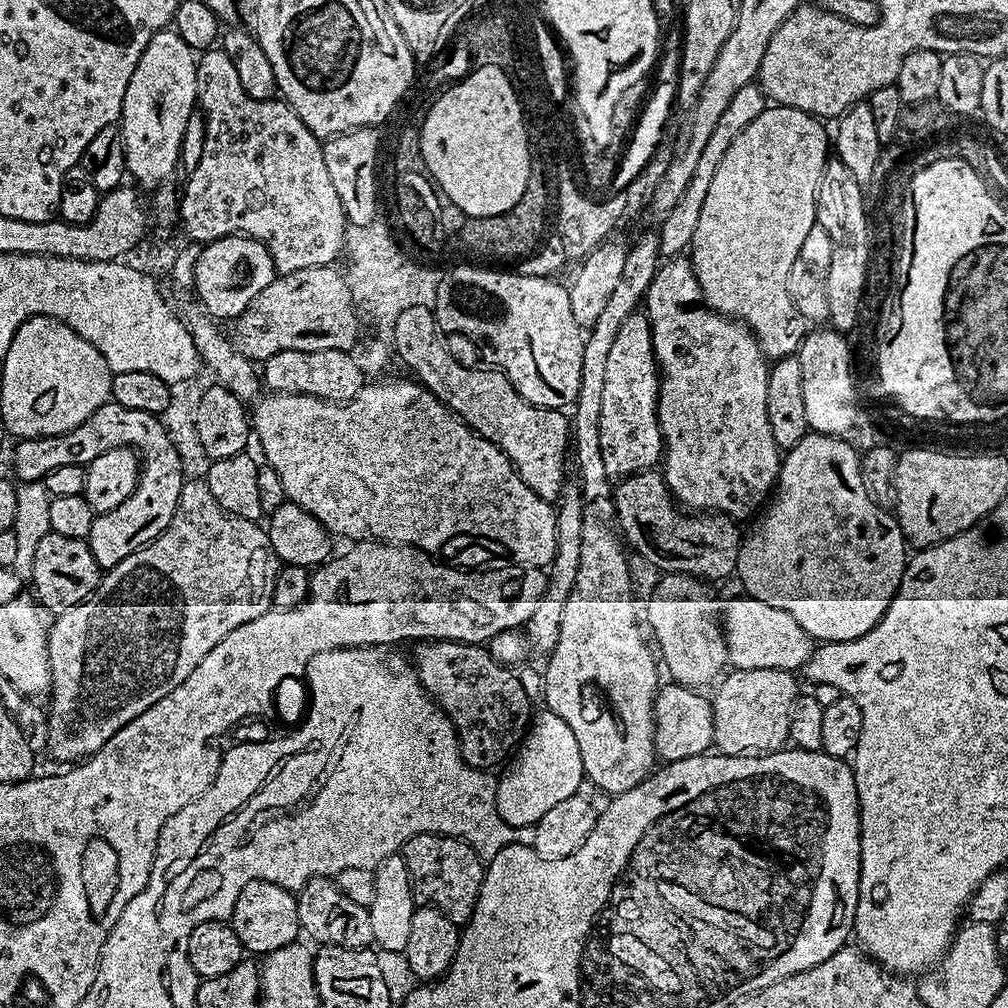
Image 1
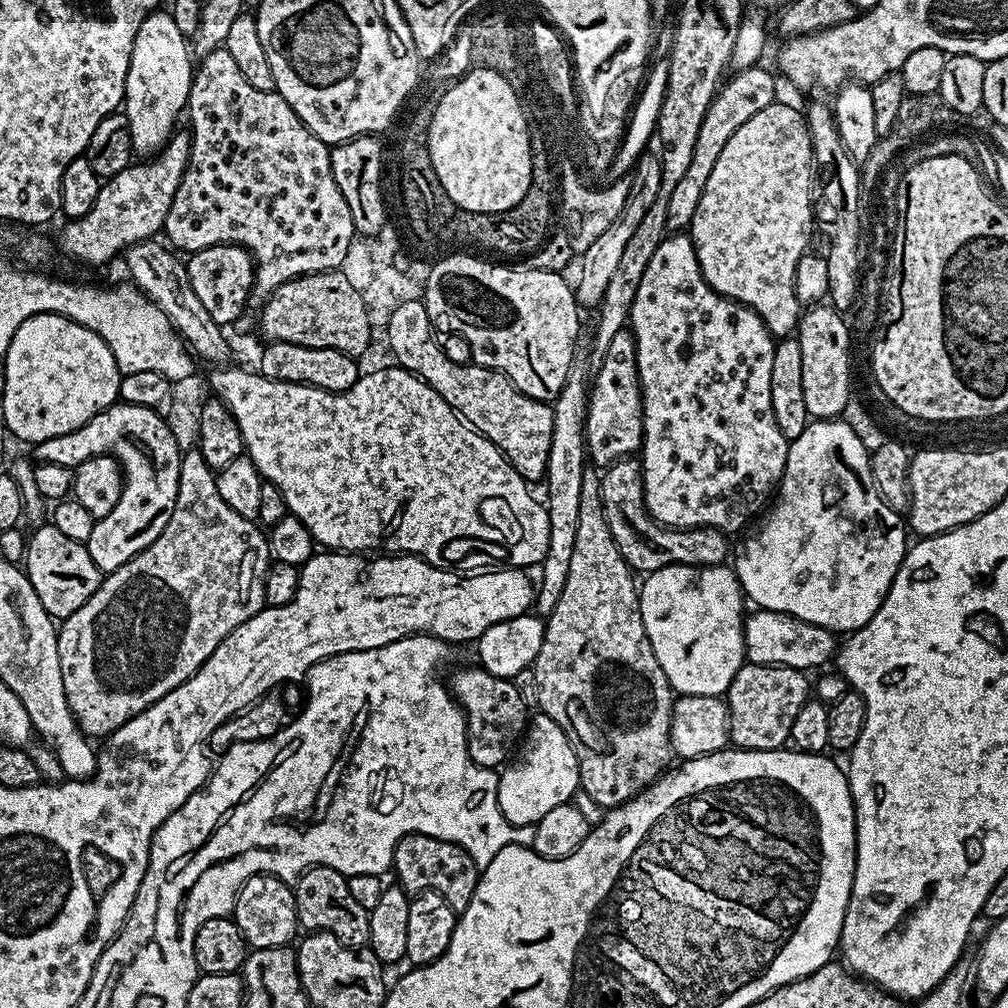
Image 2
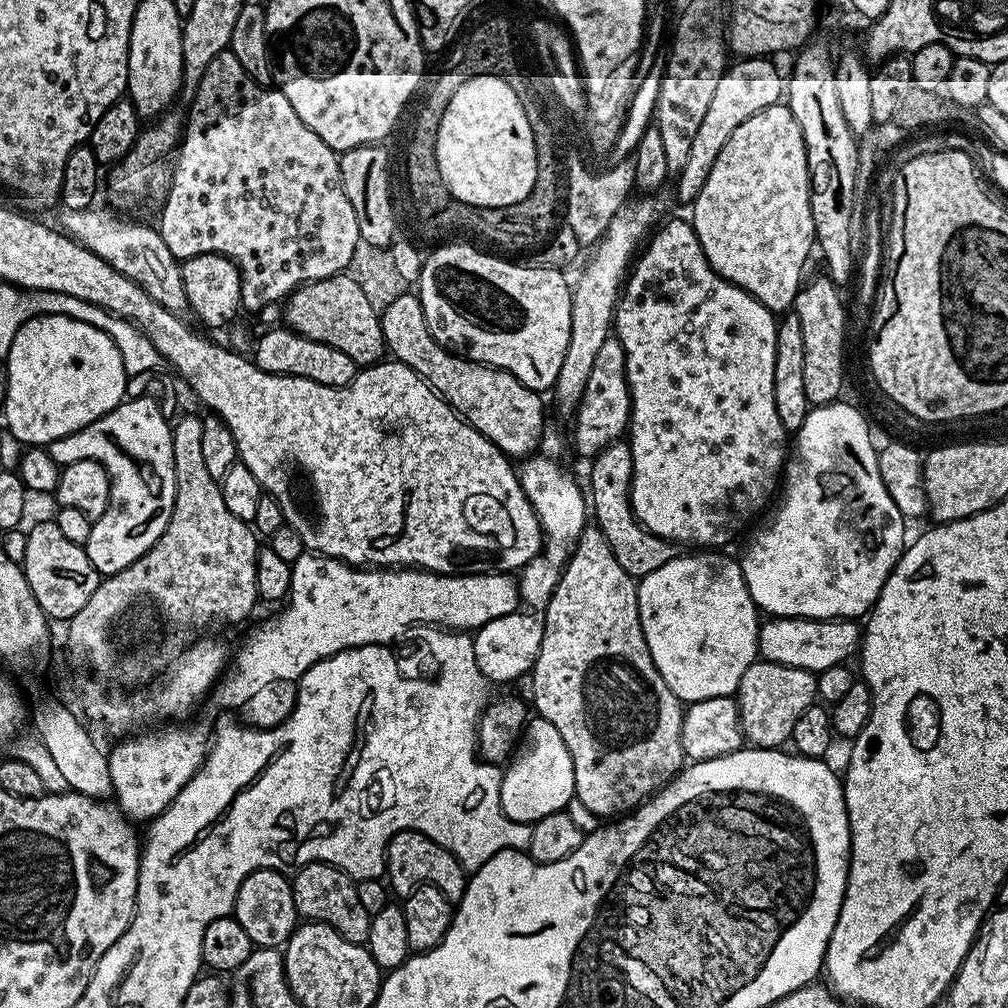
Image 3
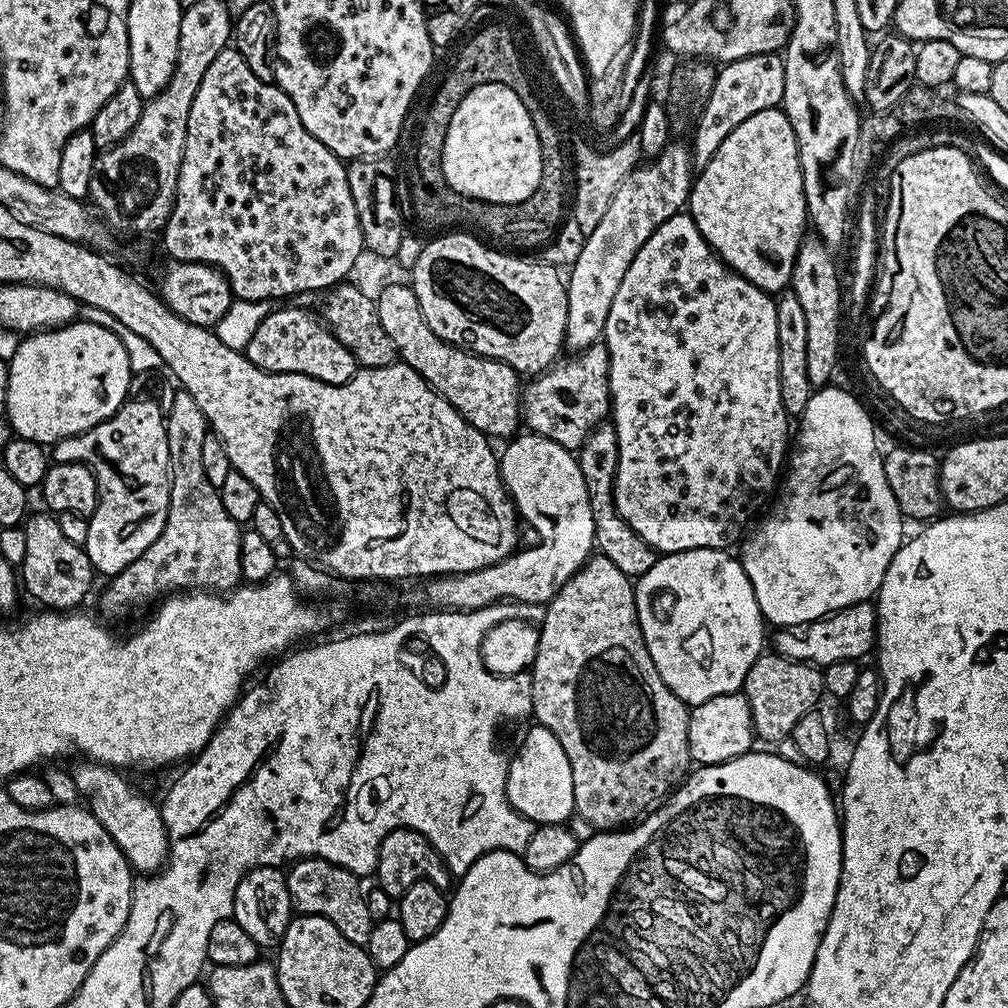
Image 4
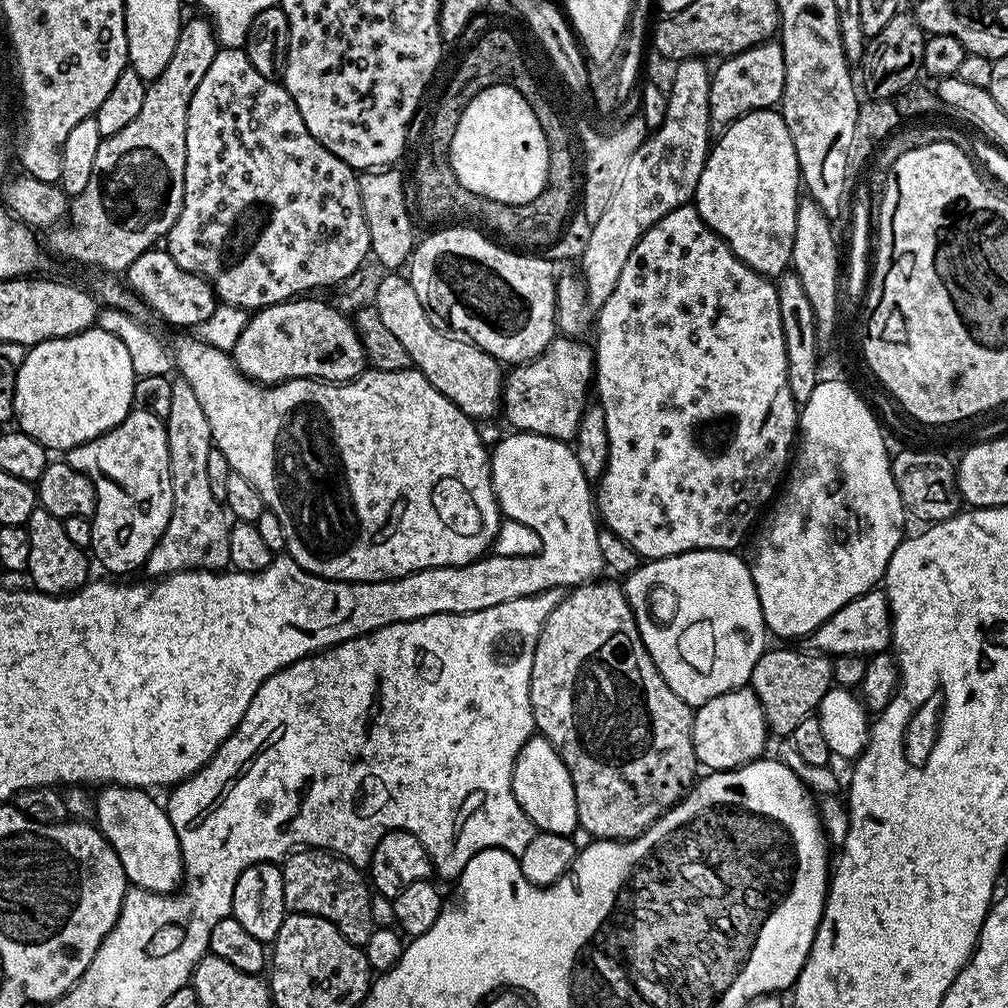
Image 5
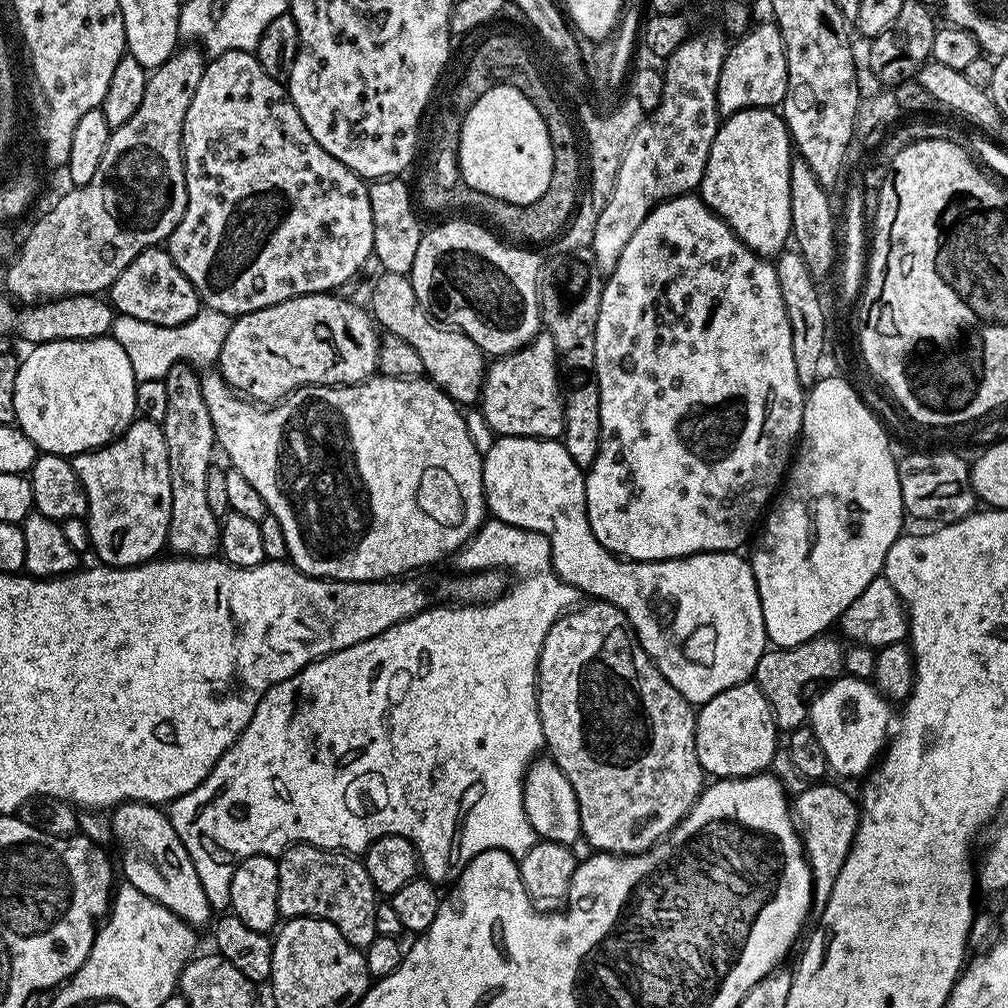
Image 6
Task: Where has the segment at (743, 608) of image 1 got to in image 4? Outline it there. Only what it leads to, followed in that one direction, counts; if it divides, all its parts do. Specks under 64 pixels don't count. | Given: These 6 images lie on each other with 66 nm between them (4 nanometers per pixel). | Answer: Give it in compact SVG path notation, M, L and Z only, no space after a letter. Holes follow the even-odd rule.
M872 602L855 604L843 608L841 612L824 616L821 620L780 628L777 633L775 655L817 666L843 660L859 661L860 656L866 655L867 652L869 655L876 646L876 606Z

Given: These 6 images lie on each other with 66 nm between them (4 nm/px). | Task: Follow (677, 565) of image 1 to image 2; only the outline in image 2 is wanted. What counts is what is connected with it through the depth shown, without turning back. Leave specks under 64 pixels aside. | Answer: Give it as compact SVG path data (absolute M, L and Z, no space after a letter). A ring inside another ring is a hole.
M635 459L615 460L603 469L600 489L602 510L606 514L610 534L628 567L637 573L656 572L671 564L689 564L701 568L727 561L729 537L718 529L666 528L652 519L644 504L644 473Z

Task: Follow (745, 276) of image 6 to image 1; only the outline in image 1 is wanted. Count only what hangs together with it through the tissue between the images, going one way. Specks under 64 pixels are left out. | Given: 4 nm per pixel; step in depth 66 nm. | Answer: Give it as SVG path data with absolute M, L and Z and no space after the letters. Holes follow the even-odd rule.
M687 255L673 256L659 265L649 284L647 304L652 349L661 378L656 417L664 439L662 479L685 509L731 516L743 522L760 503L763 505L769 499L782 463L782 449L774 442L774 434L770 434L766 406L769 361L743 323L713 312L702 302L698 278Z

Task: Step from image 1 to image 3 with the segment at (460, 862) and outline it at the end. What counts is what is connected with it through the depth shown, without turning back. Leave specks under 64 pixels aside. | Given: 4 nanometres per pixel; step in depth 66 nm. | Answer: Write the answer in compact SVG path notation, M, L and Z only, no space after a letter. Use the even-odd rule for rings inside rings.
M411 828L402 830L390 838L388 848L384 851L384 870L386 884L397 897L409 896L415 888L422 884L432 884L441 894L453 902L459 902L468 885L468 876L464 867L438 842L434 842L426 834L414 832Z

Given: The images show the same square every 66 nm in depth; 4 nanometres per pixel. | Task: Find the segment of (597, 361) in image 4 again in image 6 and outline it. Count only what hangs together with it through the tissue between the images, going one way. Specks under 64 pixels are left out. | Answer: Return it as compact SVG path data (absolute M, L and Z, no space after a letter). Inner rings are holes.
M541 331L517 352L495 357L487 365L478 410L497 437L525 436L535 440L560 440L564 434L564 400L556 377L558 353L554 338Z

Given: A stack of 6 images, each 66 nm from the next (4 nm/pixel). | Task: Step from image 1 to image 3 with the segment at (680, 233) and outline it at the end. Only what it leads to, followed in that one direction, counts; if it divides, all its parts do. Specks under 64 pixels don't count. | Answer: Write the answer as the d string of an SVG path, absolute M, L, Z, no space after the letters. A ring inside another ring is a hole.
M740 58L731 66L728 66L719 79L718 87L715 88L714 98L711 99L707 113L699 125L698 134L691 142L690 154L687 155L686 166L680 172L676 184L676 196L684 203L684 206L691 205L693 200L698 198L706 178L710 178L710 170L730 134L746 122L746 118L754 118L763 108L769 108L771 104L781 103L786 92L786 80L778 69L772 65L773 61L768 58Z

